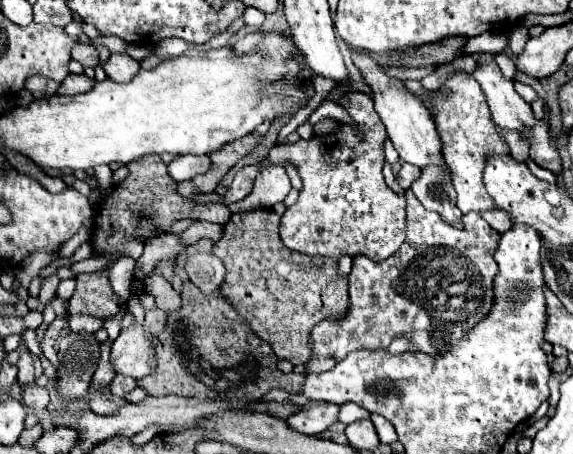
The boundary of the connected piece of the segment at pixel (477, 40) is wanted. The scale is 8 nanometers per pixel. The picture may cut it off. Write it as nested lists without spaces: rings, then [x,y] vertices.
[[[484,32],[480,36],[468,38],[468,46],[464,50],[468,50],[468,54],[472,52],[488,52],[488,54],[496,54],[502,52],[508,46],[508,38],[504,34],[498,32]]]

